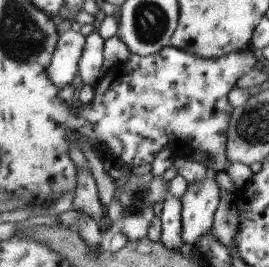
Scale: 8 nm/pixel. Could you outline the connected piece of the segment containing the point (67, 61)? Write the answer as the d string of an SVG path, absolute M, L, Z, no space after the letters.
M75 26L60 35L53 61L48 69L51 81L59 89L65 89L75 81L77 73L80 72L79 61L85 51L86 43L87 36Z

